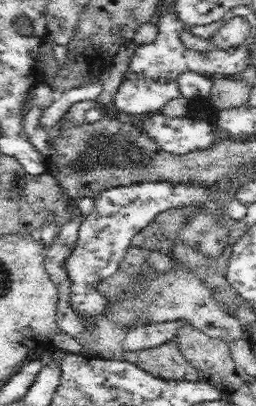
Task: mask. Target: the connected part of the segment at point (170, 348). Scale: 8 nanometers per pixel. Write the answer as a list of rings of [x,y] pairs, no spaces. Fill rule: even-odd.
[[[173,339],[167,344],[154,348],[125,351],[120,358],[140,366],[155,378],[193,382],[200,380],[199,371],[187,362]]]

